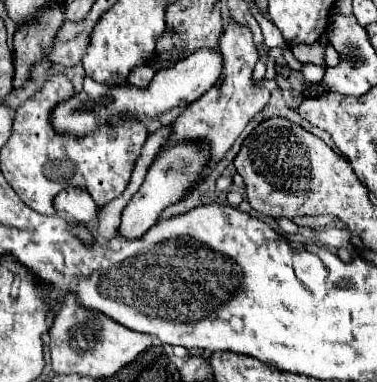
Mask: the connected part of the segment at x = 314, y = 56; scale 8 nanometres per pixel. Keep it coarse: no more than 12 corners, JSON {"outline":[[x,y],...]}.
{"outline":[[321,43],[313,47],[291,47],[291,53],[301,63],[317,63],[325,67]]}

